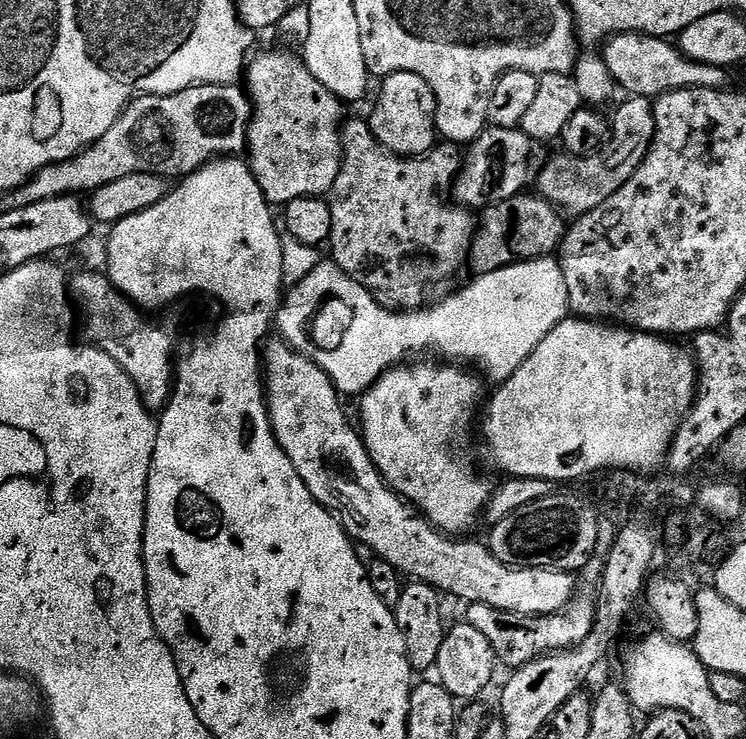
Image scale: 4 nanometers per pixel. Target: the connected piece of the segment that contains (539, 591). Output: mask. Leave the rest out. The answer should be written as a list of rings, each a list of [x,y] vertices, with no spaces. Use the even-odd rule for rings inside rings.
[[[279,338],[267,341],[262,352],[262,368],[268,417],[272,423],[272,432],[282,446],[286,458],[294,462],[298,478],[306,482],[310,494],[336,519],[349,540],[361,549],[369,548],[373,557],[390,562],[405,577],[421,584],[431,584],[445,597],[457,596],[465,605],[485,604],[494,610],[502,610],[519,616],[552,616],[563,612],[564,608],[577,595],[577,577],[571,572],[555,572],[545,568],[512,568],[503,564],[492,553],[487,543],[475,544],[472,538],[453,538],[423,519],[419,512],[407,500],[396,495],[385,484],[380,472],[374,466],[363,439],[355,427],[348,425],[344,417],[344,408],[340,405],[341,393],[337,392],[330,378],[310,358],[285,344]]]

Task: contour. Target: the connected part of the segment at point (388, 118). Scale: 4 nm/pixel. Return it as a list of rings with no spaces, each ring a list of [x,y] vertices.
[[[409,72],[385,76],[381,84],[384,85],[372,108],[372,116],[367,117],[374,138],[378,138],[386,150],[399,156],[422,156],[431,152],[438,140],[434,90],[430,90],[430,86],[426,86],[425,80],[418,78],[418,74]]]

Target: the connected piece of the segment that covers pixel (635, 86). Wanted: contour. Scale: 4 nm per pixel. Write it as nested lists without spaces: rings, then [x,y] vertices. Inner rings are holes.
[[[621,32],[603,45],[602,55],[608,73],[628,96],[647,96],[655,98],[687,88],[727,89],[729,69],[703,64],[691,60],[671,39],[659,36],[646,36],[643,32]]]

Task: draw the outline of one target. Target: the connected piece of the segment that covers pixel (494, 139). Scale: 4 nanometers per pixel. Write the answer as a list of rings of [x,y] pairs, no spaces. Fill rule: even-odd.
[[[485,127],[480,136],[467,145],[466,151],[462,156],[460,172],[457,173],[454,183],[451,185],[451,199],[457,205],[463,206],[469,210],[483,210],[492,207],[498,202],[506,202],[510,198],[521,195],[525,191],[524,188],[533,183],[534,173],[538,168],[538,160],[536,164],[536,148],[537,141],[531,140],[525,132],[521,132],[519,128],[494,128]]]

